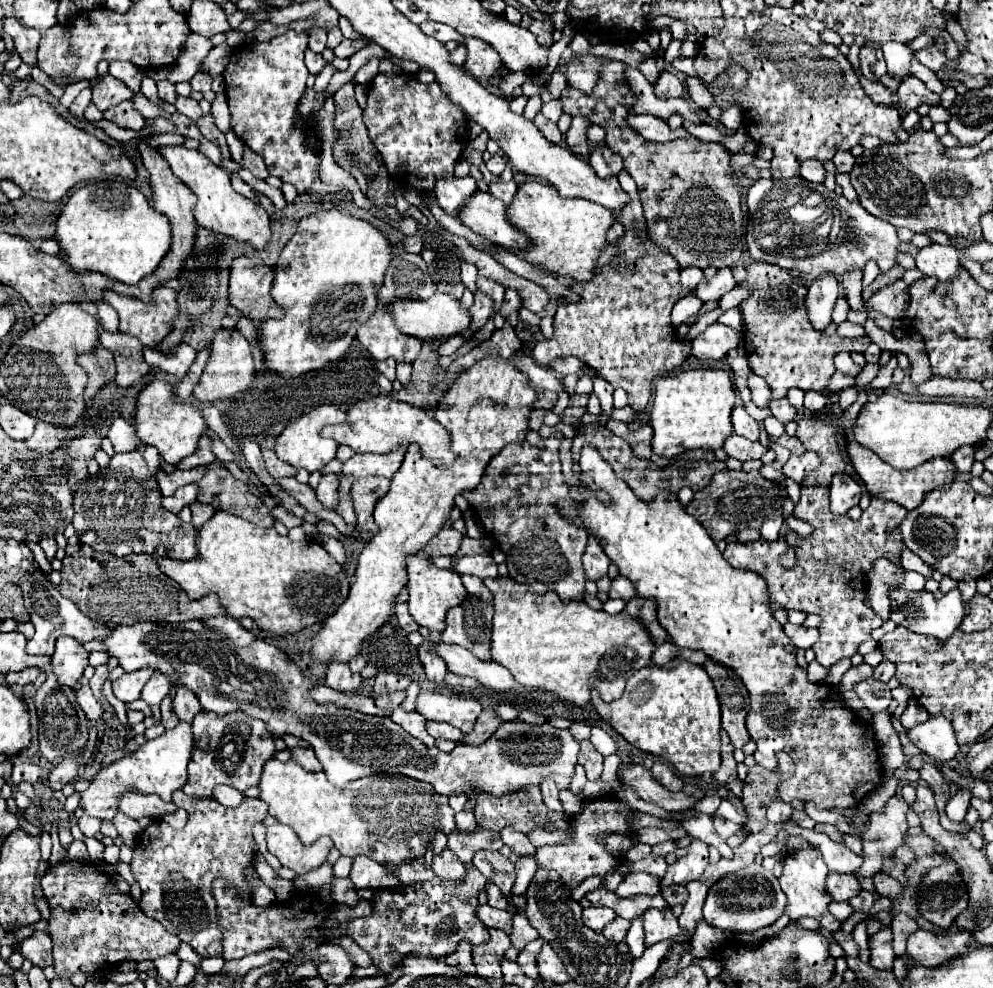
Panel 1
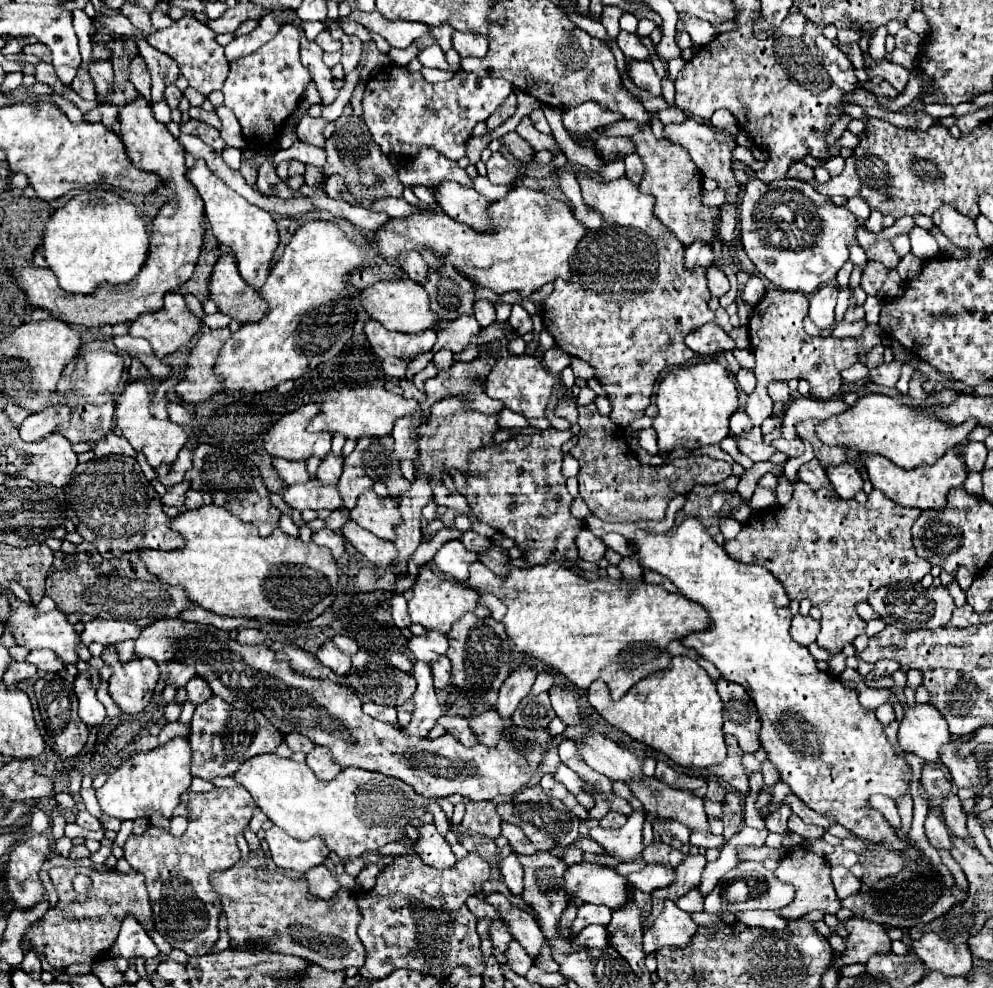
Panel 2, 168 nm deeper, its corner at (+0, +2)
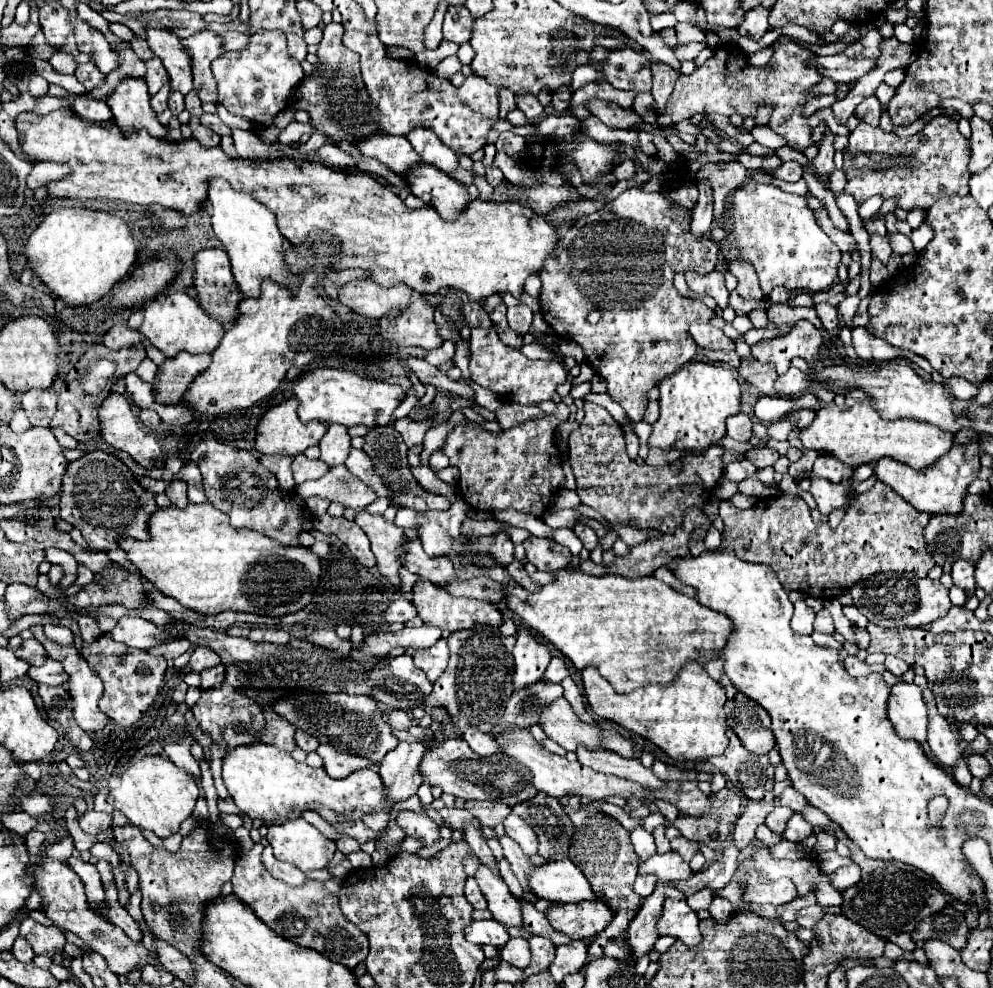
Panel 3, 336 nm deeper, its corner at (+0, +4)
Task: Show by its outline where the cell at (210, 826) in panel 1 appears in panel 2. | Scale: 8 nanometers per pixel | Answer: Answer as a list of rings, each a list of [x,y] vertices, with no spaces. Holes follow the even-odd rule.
[[[241,786],[213,788],[211,792],[205,792],[205,794],[195,794],[189,790],[189,792],[185,792],[185,796],[181,796],[181,802],[189,802],[189,826],[181,838],[171,836],[163,828],[151,826],[141,836],[131,834],[123,846],[123,852],[125,852],[125,860],[131,864],[131,868],[145,874],[155,930],[171,944],[171,948],[179,948],[191,956],[205,956],[205,954],[211,954],[211,950],[219,938],[217,920],[219,920],[219,902],[221,900],[219,900],[219,894],[211,886],[211,874],[231,868],[241,858],[235,836],[239,832],[243,832],[243,828],[249,824],[253,812],[255,812],[255,804],[253,804],[253,798],[249,796],[249,792]]]

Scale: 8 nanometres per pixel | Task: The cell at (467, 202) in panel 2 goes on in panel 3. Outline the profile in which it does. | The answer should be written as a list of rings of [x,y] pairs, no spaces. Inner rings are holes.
[[[427,164],[411,166],[405,180],[409,182],[411,192],[427,206],[433,206],[445,220],[457,220],[457,216],[469,206],[469,200],[473,200],[465,184]]]

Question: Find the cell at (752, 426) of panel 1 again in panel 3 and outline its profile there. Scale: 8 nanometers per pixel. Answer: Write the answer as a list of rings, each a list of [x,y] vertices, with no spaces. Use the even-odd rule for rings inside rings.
[[[739,412],[731,418],[727,418],[727,436],[739,442],[747,442],[751,438],[751,418],[745,412]]]

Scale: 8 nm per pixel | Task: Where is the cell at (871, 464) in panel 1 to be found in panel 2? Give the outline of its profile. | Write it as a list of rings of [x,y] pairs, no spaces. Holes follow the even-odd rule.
[[[957,448],[949,450],[943,458],[939,458],[935,464],[931,466],[919,466],[915,470],[903,470],[897,464],[893,464],[891,460],[871,454],[867,456],[867,474],[869,480],[873,484],[873,488],[881,490],[887,498],[891,498],[893,502],[907,506],[907,508],[921,508],[921,510],[929,510],[929,508],[939,508],[943,510],[947,506],[947,492],[951,488],[963,488],[963,482],[969,474],[963,456]]]

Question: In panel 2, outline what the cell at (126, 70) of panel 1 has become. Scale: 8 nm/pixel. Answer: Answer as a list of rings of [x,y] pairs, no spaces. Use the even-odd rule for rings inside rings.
[[[135,56],[129,70],[131,70],[131,82],[135,84],[137,92],[147,100],[151,100],[151,74],[147,70],[145,60],[141,56]]]

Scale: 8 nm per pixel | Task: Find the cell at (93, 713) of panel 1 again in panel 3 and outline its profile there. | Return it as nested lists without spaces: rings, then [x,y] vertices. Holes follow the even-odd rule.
[[[33,626],[31,630],[35,632],[35,638],[45,646],[47,654],[49,654],[51,658],[57,658],[57,660],[63,664],[65,672],[69,674],[69,694],[71,694],[71,700],[73,700],[73,714],[75,714],[77,724],[79,724],[87,734],[93,734],[93,732],[101,730],[101,728],[107,724],[109,718],[107,718],[107,716],[99,710],[99,706],[97,706],[99,700],[101,700],[101,694],[103,694],[103,682],[99,680],[99,676],[95,676],[95,674],[91,672],[91,668],[87,666],[85,658],[75,650],[75,646],[61,646],[61,644],[55,644],[55,642],[47,640],[47,638],[43,636],[43,626]]]

